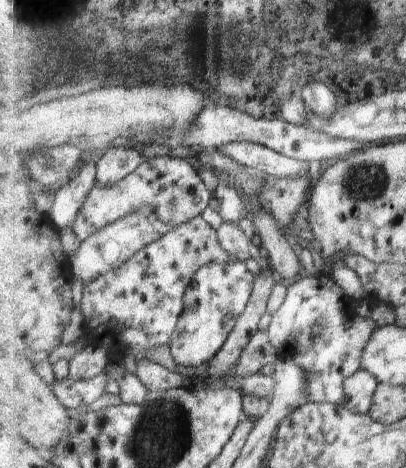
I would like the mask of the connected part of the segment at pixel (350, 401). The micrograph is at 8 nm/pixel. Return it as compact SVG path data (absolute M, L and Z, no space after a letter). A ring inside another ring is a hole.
M364 368L360 369L356 374L353 374L350 378L346 379L346 398L344 399L342 406L349 408L352 413L368 415L374 406L374 397L380 385L381 382L374 373L371 373Z

